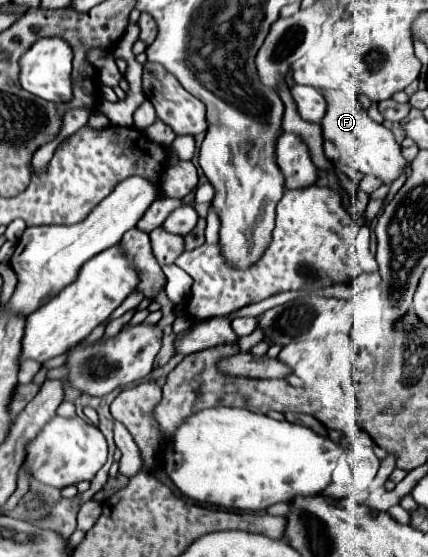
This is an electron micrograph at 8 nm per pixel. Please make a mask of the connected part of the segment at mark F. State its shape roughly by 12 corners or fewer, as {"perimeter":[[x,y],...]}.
{"perimeter":[[320,88],[324,140],[392,184],[406,172],[394,134],[358,98]]}

